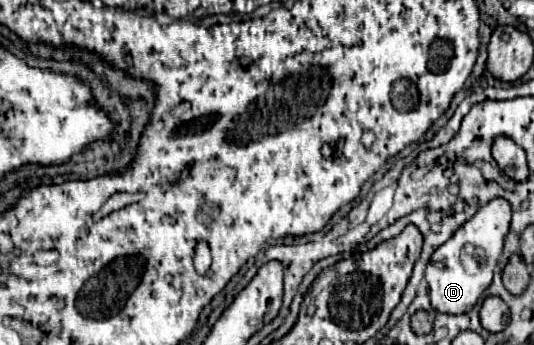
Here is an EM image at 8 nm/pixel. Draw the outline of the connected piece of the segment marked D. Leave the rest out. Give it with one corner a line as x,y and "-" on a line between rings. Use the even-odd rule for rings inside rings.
494,198
482,206
474,218
456,230
456,234
434,250
426,266
426,282
432,308
442,314
466,314
474,308
476,300
490,286
494,268
502,254
504,236
508,234
512,218
512,208
508,200
-
470,246
470,248
466,248

